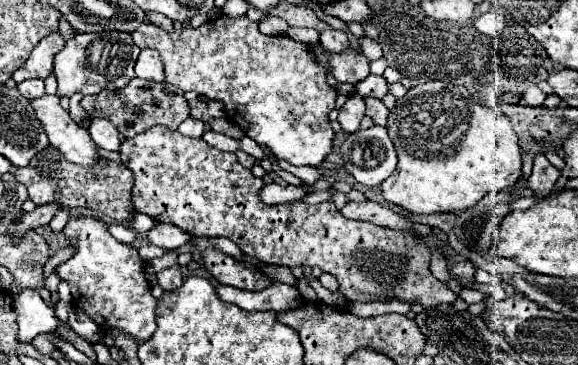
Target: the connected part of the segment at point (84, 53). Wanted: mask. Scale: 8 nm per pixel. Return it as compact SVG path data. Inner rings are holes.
M96 32L96 34L78 34L70 40L60 54L54 58L54 72L58 78L58 94L72 96L74 92L98 94L102 90L120 90L134 78L134 64L140 54L140 48L132 42L130 34L124 32Z

